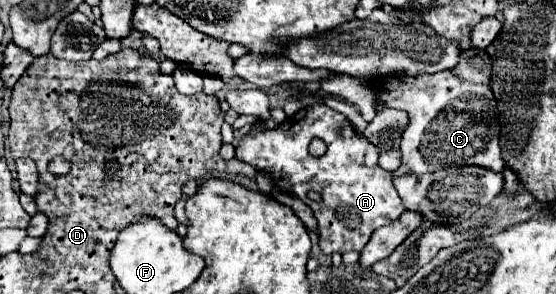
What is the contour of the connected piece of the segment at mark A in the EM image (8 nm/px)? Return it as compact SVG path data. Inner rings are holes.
M324 104L302 108L274 130L244 136L236 148L236 158L252 164L256 170L270 172L276 186L298 196L314 210L320 248L328 256L334 252L360 252L376 228L394 222L406 210L388 172L378 164L376 146L360 138L344 114L334 112ZM312 138L320 138L328 144L324 156L312 156L308 152ZM308 192L320 194L318 200L310 198Z

